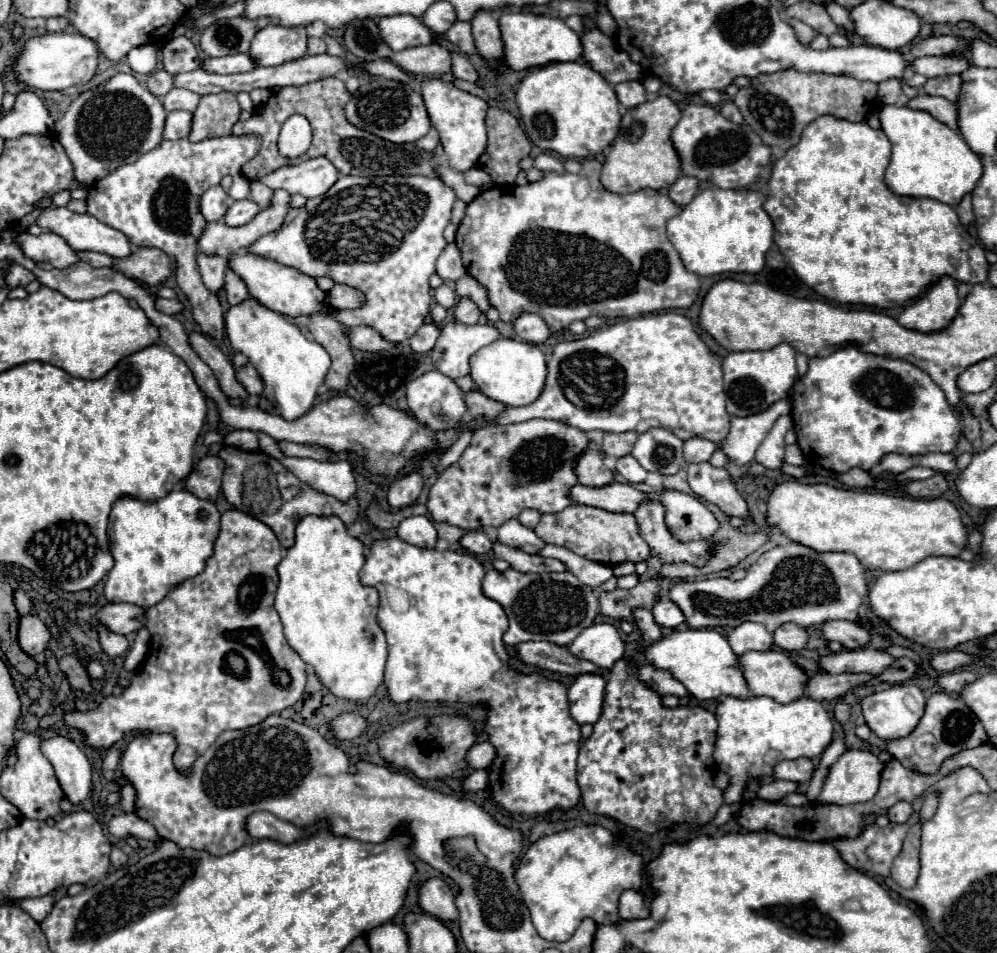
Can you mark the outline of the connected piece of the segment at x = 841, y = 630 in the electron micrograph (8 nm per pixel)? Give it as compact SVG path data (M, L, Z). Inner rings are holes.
M828 620L820 626L820 630L826 642L836 640L848 650L864 648L870 642L870 634L856 622L848 622L848 620Z

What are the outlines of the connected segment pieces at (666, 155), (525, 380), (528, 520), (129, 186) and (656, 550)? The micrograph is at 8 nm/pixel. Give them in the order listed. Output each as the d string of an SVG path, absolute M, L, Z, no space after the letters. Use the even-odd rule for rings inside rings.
M656 96L642 106L628 108L622 116L616 140L610 144L610 152L604 158L600 184L608 192L630 194L642 188L666 190L680 176L680 158L670 142L670 130L680 120L678 106L668 96Z
M498 338L472 356L470 376L484 396L502 402L504 406L528 406L540 396L544 388L546 358L544 352L534 344L524 340Z
M524 510L524 512L518 516L518 522L524 524L526 528L534 528L534 526L538 524L538 520L540 520L540 512L536 512L536 510Z
M226 136L226 138L210 138L204 142L190 142L188 138L182 140L164 140L158 148L150 150L148 154L140 156L138 162L134 164L126 164L116 168L112 174L108 174L106 178L98 180L96 184L90 186L88 192L88 214L94 216L96 220L100 220L102 224L116 228L120 232L124 232L124 236L128 236L128 240L134 246L154 246L160 248L164 252L168 252L168 256L172 256L176 260L176 280L180 290L188 296L190 304L192 304L192 312L194 312L194 320L198 322L198 326L202 328L204 334L220 340L224 334L224 314L220 308L220 300L216 298L216 294L212 294L200 278L198 266L196 266L196 250L198 250L198 238L204 230L204 216L200 214L198 202L200 196L210 188L220 184L220 180L226 174L238 174L240 168L252 158L256 156L260 148L260 138L256 136Z
M648 500L640 504L634 516L640 526L640 536L648 542L652 556L660 558L666 564L686 562L696 568L702 568L708 564L710 554L714 550L714 542L712 540L690 540L690 542L676 540L664 522L666 512L660 500Z

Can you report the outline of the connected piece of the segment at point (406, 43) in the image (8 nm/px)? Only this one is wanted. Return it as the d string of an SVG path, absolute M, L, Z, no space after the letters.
M396 14L378 20L382 40L396 52L412 46L432 44L432 32L410 14Z

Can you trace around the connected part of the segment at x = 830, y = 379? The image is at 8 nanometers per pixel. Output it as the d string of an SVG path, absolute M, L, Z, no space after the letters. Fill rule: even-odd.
M846 346L826 358L810 358L808 366L806 376L798 382L800 392L790 392L798 446L808 464L832 472L846 472L850 468L862 468L868 472L892 452L920 456L930 452L952 452L956 448L962 434L960 418L948 404L942 388L914 364L898 358L864 354L856 346Z

